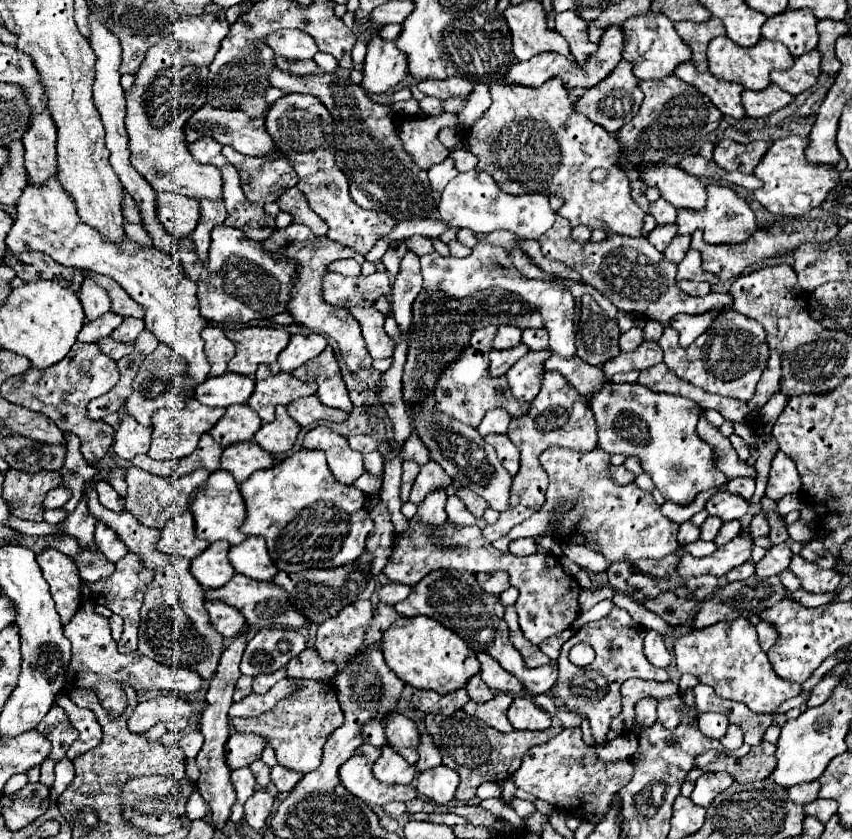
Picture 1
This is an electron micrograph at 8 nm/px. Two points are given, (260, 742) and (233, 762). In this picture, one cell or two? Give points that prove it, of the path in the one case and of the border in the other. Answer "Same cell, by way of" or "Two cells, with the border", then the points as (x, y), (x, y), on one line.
Same cell, by way of (244, 753)

